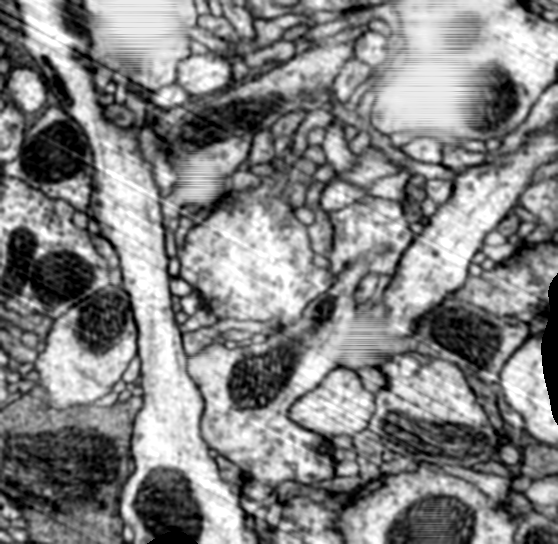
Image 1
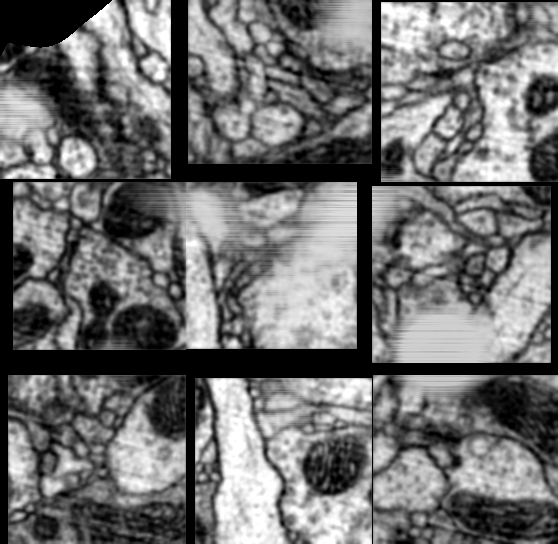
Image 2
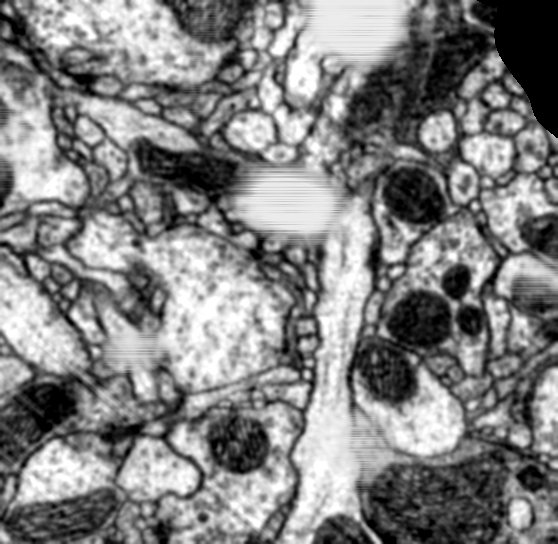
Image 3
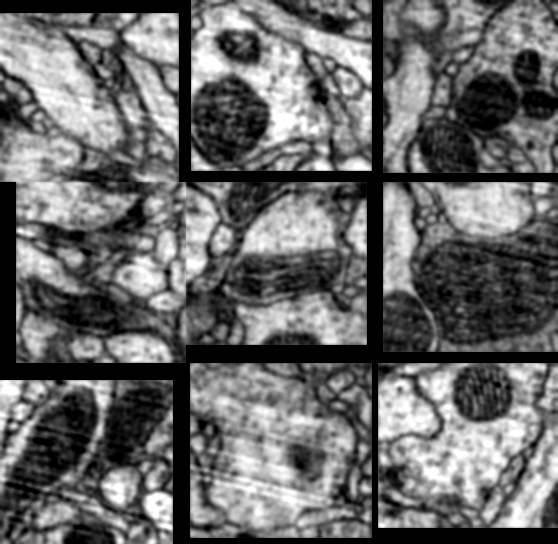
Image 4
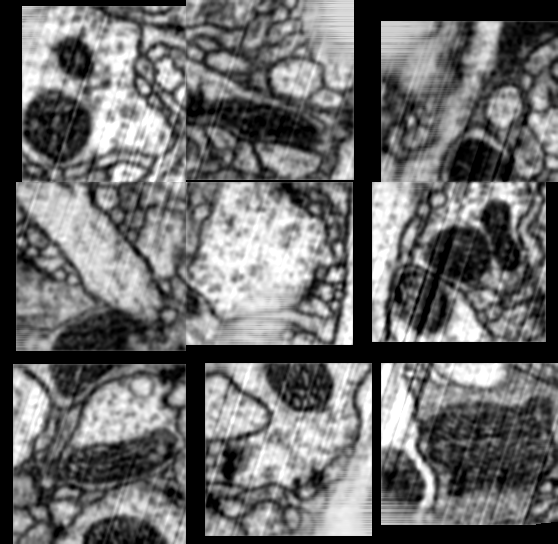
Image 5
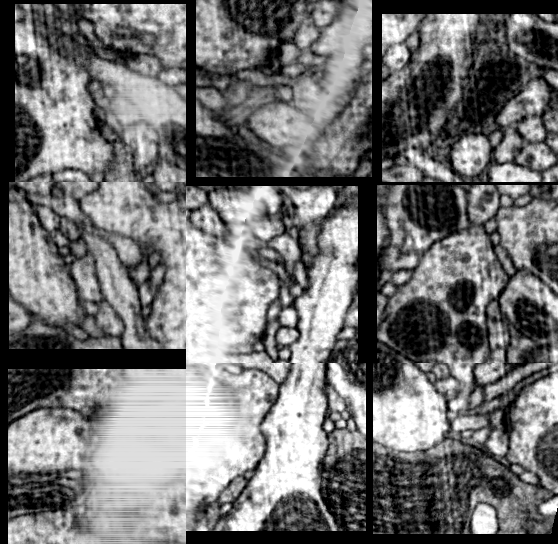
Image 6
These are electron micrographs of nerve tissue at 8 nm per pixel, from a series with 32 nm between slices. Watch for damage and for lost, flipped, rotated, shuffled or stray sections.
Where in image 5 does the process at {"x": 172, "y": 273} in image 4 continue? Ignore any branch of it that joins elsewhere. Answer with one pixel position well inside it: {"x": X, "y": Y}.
{"x": 342, "y": 70}

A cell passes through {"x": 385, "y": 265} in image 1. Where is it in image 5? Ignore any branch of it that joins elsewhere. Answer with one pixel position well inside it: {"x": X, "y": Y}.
{"x": 166, "y": 234}

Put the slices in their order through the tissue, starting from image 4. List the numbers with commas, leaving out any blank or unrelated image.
4, 6, 3, 2, 5, 1

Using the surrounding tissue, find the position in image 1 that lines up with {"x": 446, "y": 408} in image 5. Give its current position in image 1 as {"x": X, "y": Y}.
{"x": 104, "y": 428}

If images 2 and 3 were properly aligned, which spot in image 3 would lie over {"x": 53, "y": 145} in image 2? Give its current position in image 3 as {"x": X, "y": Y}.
{"x": 460, "y": 116}

